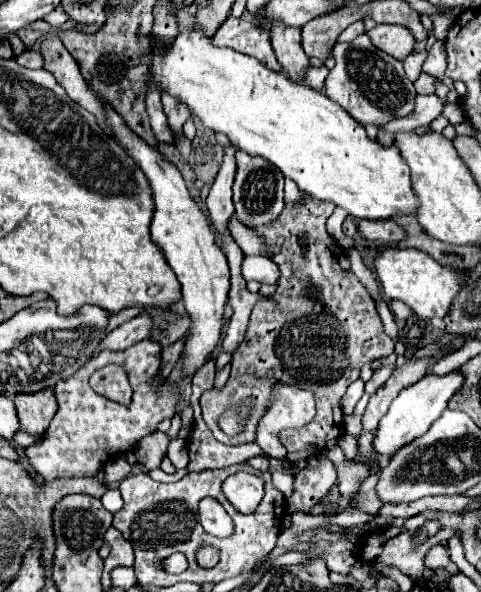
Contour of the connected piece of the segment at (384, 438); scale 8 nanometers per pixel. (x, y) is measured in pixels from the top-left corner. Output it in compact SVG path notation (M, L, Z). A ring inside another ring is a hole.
M454 369L446 375L426 373L424 379L416 381L412 387L402 389L378 425L378 431L374 437L374 449L380 455L390 457L392 451L398 451L400 447L404 447L404 443L410 443L412 439L416 439L418 435L428 431L430 423L440 417L440 413L448 407L446 403L452 399L452 395L456 395L456 391L460 391L462 385L464 385L464 373L460 369Z

